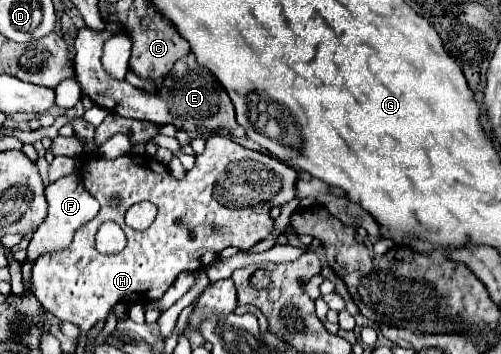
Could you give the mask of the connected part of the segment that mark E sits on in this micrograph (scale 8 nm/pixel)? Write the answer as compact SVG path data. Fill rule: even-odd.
M79 28L77 36L75 36L75 76L79 86L85 90L85 94L101 108L113 112L117 106L117 112L123 112L125 108L129 108L131 118L135 120L149 120L155 124L173 124L179 130L197 130L199 134L207 136L207 134L221 134L221 136L231 136L231 138L239 138L245 136L245 130L237 124L235 120L235 110L233 110L233 102L229 100L229 96L225 96L225 90L221 88L221 84L213 78L213 74L209 74L209 70L201 68L195 62L193 54L183 56L173 70L167 74L167 78L163 80L161 90L157 90L157 94L145 94L143 90L131 86L129 82L117 82L111 76L107 76L107 72L101 68L101 54L103 54L103 42L109 38L109 32L95 32L91 28Z

